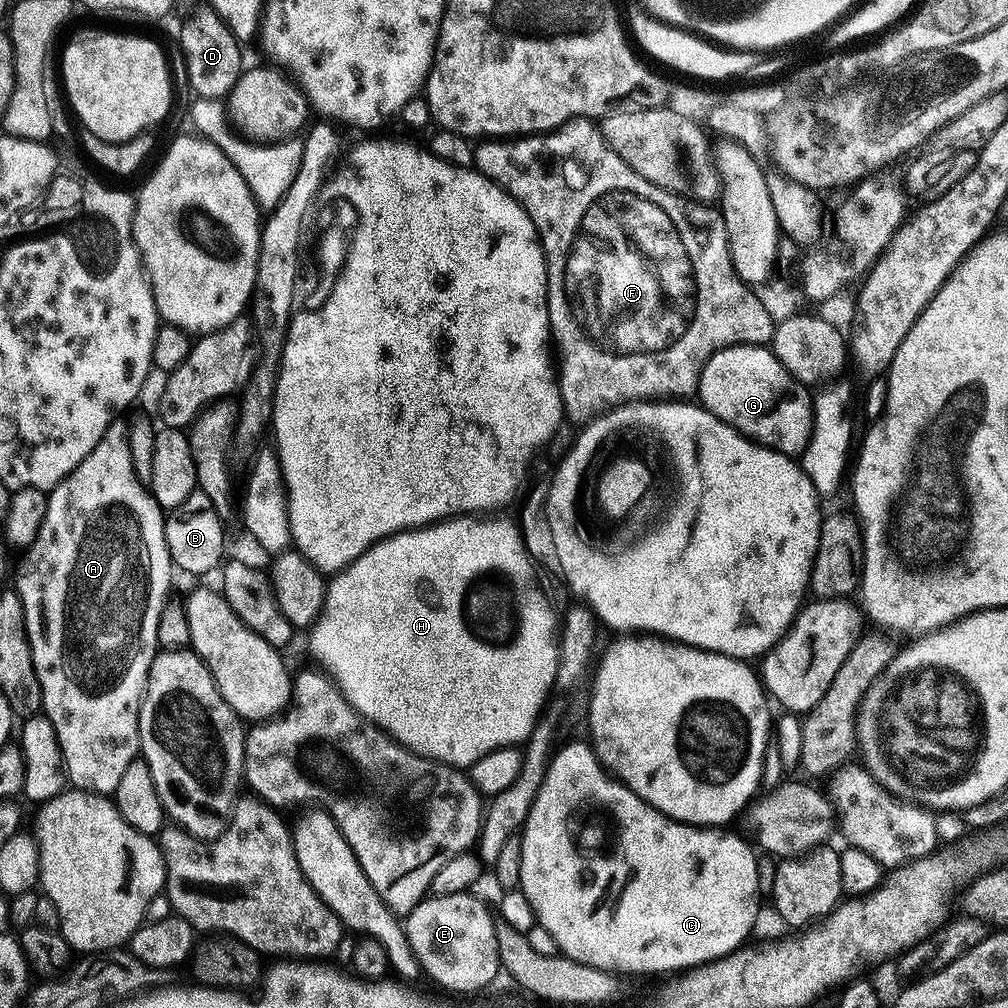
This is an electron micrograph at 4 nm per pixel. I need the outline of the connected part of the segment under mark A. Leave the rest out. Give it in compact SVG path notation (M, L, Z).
M113 426L90 450L90 454L75 468L62 483L47 493L48 509L37 532L36 540L27 549L28 557L16 576L14 590L20 595L24 607L24 629L28 631L28 645L32 651L34 670L40 683L40 703L43 715L54 726L60 753L64 755L64 770L69 781L77 789L97 794L115 793L118 781L126 766L140 756L140 703L148 689L148 675L152 660L158 651L158 622L165 605L169 603L168 591L172 588L174 565L164 533L165 509L161 508L151 491L134 474L134 462L128 445L128 433L122 427Z

